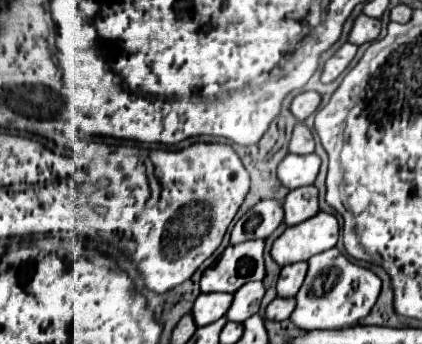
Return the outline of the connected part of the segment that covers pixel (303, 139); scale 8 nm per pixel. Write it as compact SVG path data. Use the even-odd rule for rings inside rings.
M298 123L294 133L292 133L292 141L290 141L290 153L296 153L296 155L306 155L306 153L312 153L314 151L314 137L312 137L312 131L304 125L304 123Z

